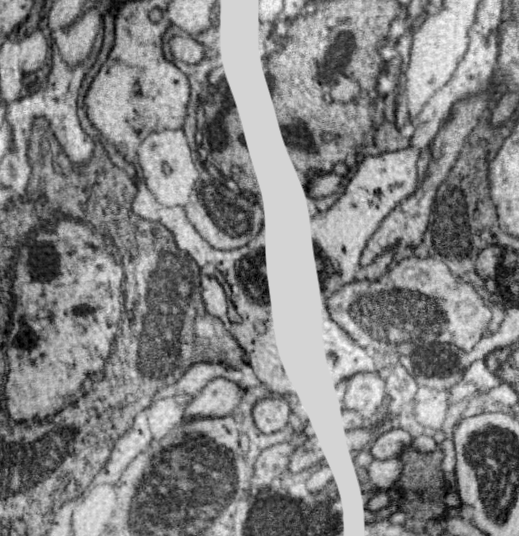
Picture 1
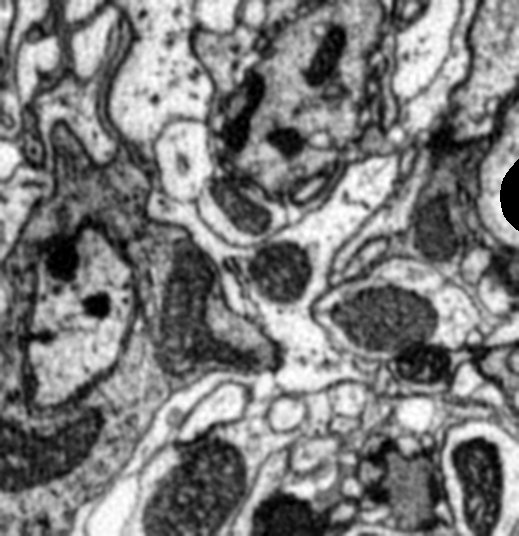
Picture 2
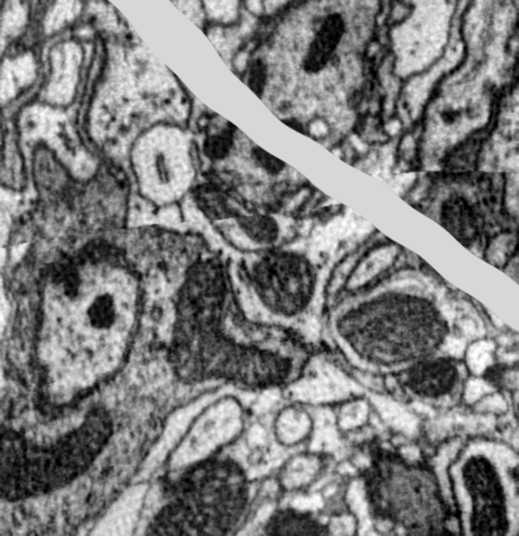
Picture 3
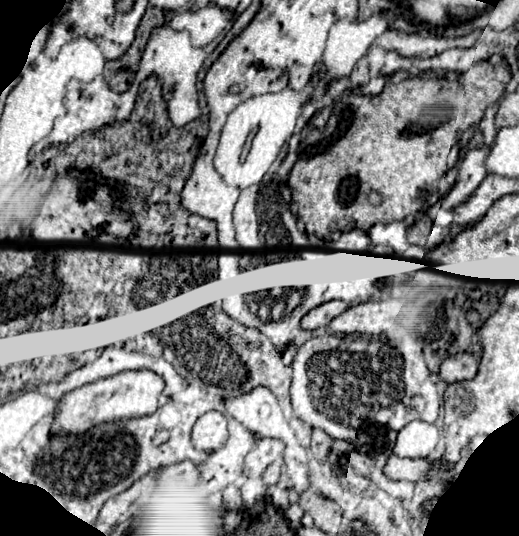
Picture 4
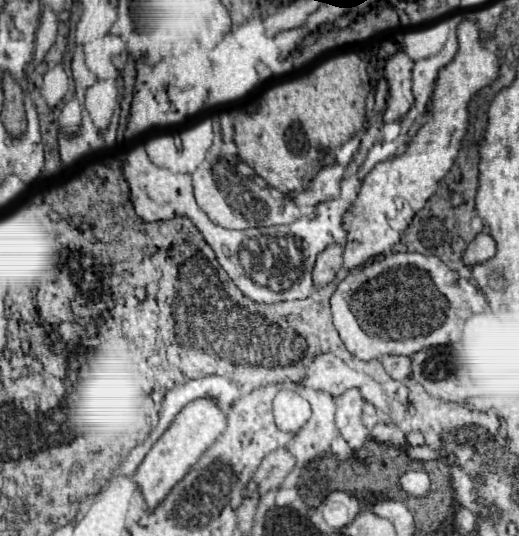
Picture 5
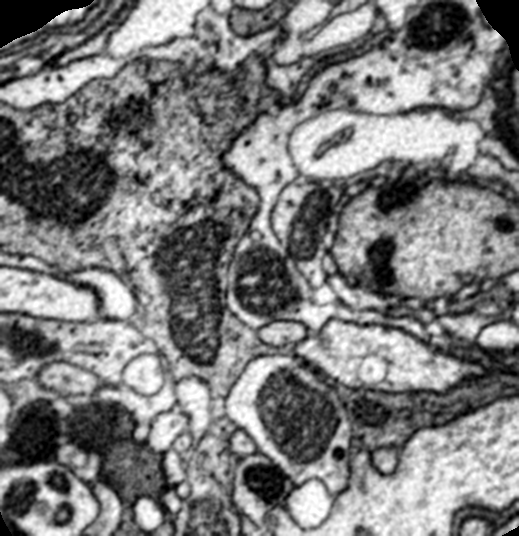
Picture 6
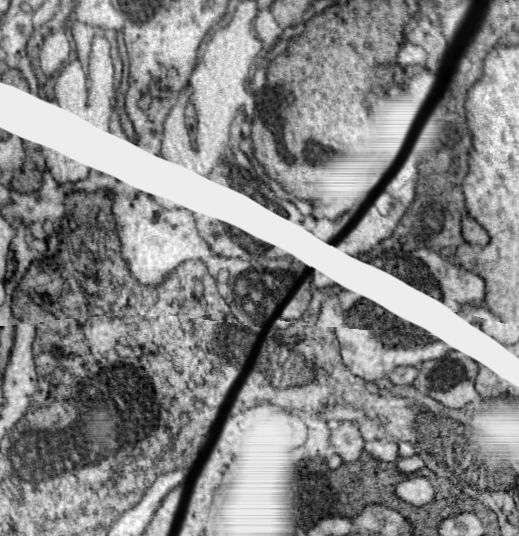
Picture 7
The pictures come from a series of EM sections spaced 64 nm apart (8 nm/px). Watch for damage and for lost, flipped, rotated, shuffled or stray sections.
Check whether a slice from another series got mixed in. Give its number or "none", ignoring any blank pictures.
none

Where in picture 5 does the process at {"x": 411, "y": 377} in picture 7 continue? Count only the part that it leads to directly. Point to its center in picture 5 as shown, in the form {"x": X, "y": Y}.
{"x": 399, "y": 367}

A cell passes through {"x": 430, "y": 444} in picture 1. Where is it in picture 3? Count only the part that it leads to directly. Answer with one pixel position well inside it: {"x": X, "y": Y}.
{"x": 412, "y": 453}

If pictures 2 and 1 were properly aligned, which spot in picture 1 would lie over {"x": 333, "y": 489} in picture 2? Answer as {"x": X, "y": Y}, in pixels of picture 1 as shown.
{"x": 325, "y": 490}

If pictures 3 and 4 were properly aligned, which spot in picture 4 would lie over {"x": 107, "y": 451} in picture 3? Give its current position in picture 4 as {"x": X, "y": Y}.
{"x": 34, "y": 320}

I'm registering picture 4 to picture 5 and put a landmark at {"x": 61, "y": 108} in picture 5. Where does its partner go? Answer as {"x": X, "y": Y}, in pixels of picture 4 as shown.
{"x": 170, "y": 15}

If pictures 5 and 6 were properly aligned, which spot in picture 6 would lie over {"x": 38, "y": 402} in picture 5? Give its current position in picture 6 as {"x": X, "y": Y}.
{"x": 25, "y": 153}

